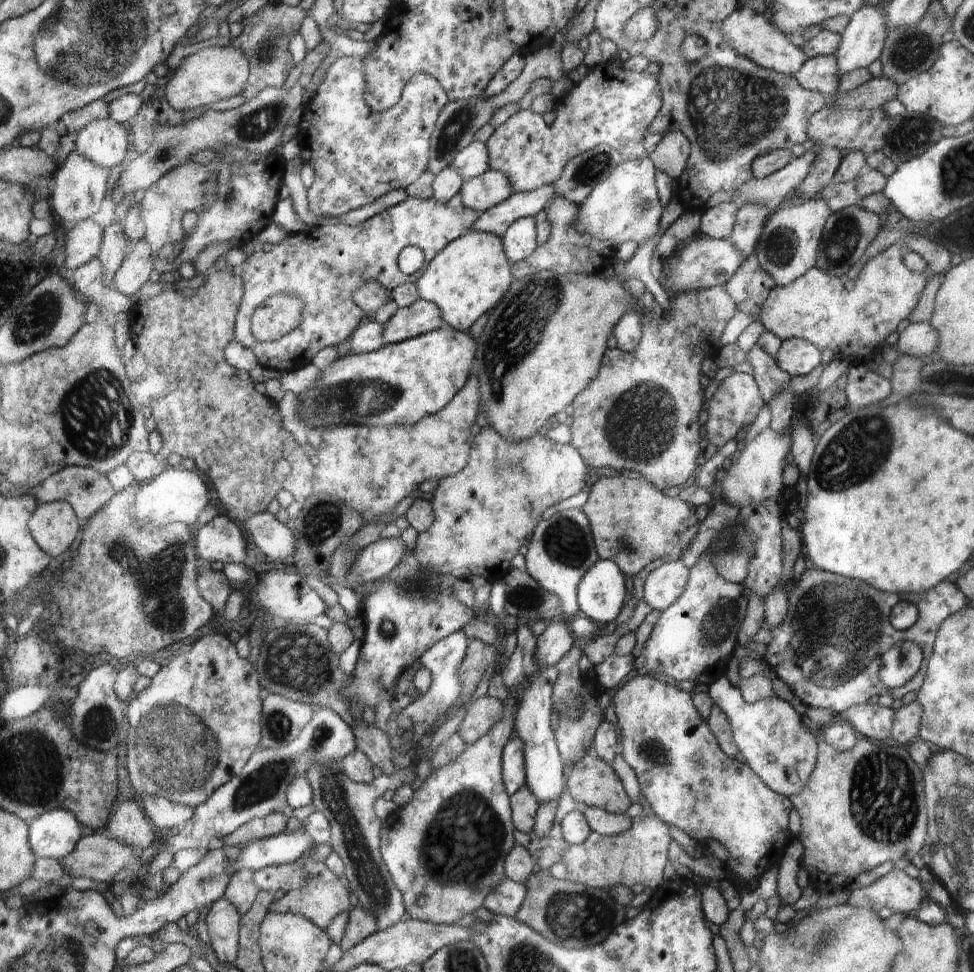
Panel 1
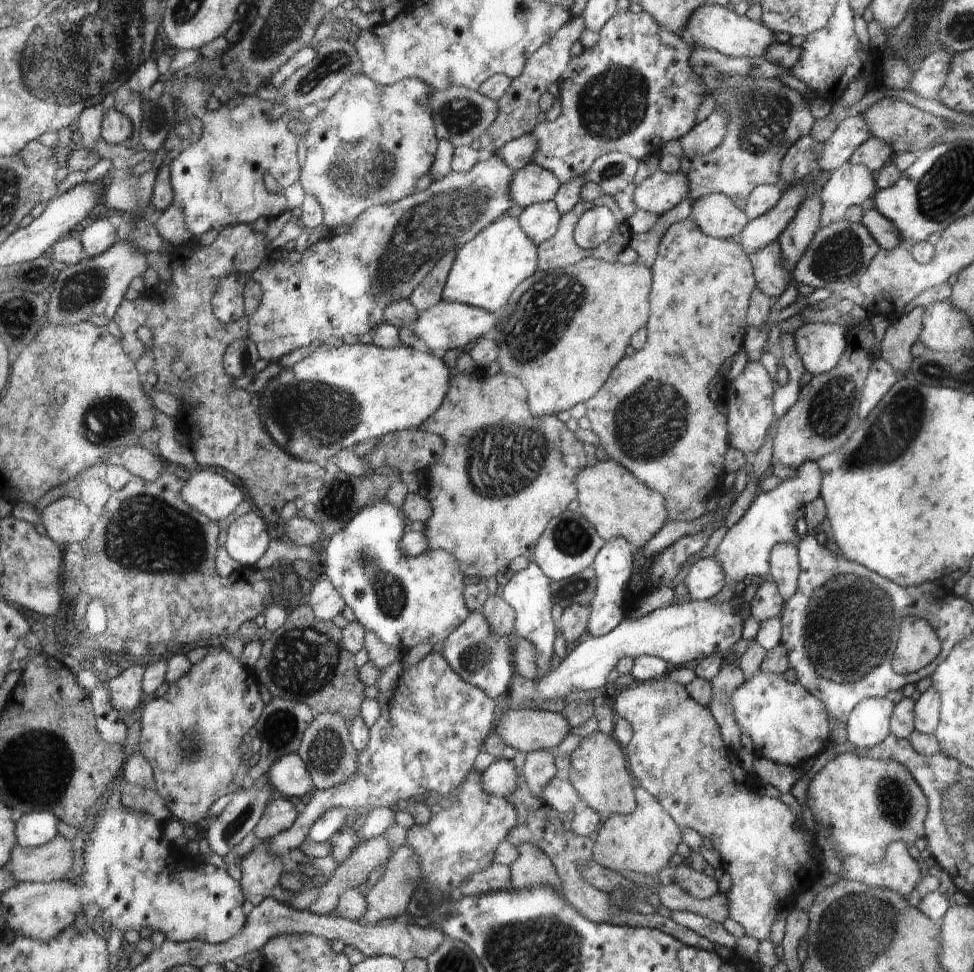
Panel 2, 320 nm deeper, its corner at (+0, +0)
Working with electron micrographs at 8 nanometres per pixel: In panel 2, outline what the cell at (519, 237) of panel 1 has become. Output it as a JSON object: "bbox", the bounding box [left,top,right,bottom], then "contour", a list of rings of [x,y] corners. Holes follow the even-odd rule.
{"bbox":[518,200,560,243],"contour":[[[553,200],[532,203],[518,217],[523,231],[536,243],[548,240],[558,228],[560,211]]]}

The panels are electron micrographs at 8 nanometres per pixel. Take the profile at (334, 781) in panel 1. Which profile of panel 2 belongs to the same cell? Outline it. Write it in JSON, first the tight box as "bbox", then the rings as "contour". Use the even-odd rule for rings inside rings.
{"bbox":[300,712,356,789],"contour":[[[323,712],[317,714],[309,727],[304,731],[304,738],[314,738],[312,744],[304,744],[300,748],[302,758],[306,760],[306,768],[315,789],[329,789],[346,782],[356,772],[356,748],[348,740],[348,724],[338,713]]]}

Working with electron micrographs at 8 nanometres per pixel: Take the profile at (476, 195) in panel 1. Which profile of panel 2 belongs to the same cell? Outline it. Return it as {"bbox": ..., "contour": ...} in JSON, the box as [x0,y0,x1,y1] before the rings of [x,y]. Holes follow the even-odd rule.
{"bbox":[511,162,561,208],"contour":[[[532,162],[515,172],[511,197],[514,203],[525,208],[532,203],[553,200],[560,185],[561,182],[553,172]]]}

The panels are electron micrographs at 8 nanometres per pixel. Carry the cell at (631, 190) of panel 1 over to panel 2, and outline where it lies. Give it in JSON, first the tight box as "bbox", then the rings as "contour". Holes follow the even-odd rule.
{"bbox":[632,164,691,215],"contour":[[[684,164],[682,170],[672,174],[666,174],[658,170],[653,175],[650,175],[644,182],[641,182],[637,187],[635,186],[632,192],[637,208],[656,213],[657,215],[663,215],[668,210],[672,210],[674,206],[678,206],[684,198],[688,198],[688,192],[691,192],[687,172],[688,168]]]}

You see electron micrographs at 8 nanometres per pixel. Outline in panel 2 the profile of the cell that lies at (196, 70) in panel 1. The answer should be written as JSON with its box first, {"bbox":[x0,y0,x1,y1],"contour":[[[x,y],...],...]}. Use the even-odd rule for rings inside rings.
{"bbox":[170,78,302,236],"contour":[[[201,78],[197,79],[195,82],[189,83],[177,98],[178,105],[183,105],[187,113],[201,120],[202,132],[196,143],[185,148],[170,163],[171,184],[175,192],[173,203],[183,208],[185,221],[192,236],[200,236],[208,230],[220,232],[224,227],[232,225],[252,225],[258,218],[276,219],[287,210],[287,200],[282,193],[273,194],[266,189],[263,181],[264,176],[266,174],[273,176],[280,188],[290,186],[299,180],[300,165],[298,165],[296,146],[302,136],[294,135],[286,127],[290,116],[284,116],[276,120],[270,119],[270,110],[273,108],[270,92],[250,94],[246,90],[245,93],[236,95],[228,104],[222,104],[218,109],[208,111],[205,109],[205,102],[208,100],[207,96],[224,89],[224,86],[230,84],[231,81],[228,80],[223,86],[215,87],[212,82],[206,86],[204,82],[201,82]]]}

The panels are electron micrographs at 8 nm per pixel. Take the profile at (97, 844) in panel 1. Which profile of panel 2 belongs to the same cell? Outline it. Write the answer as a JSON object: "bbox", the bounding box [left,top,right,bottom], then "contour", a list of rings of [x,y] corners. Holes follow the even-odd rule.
{"bbox":[3,834,73,883],"contour":[[[58,834],[49,843],[36,848],[16,843],[3,870],[16,883],[51,883],[68,880],[73,862],[72,841]]]}

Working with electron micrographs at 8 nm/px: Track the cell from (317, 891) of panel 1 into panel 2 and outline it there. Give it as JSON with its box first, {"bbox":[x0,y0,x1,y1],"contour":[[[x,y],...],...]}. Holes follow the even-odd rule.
{"bbox":[310,835,393,915],"contour":[[[384,835],[373,837],[362,841],[356,849],[351,852],[350,858],[342,862],[327,883],[319,887],[319,894],[316,901],[310,906],[310,911],[317,915],[336,915],[340,895],[346,889],[358,888],[367,881],[368,875],[378,866],[385,866],[387,860],[392,856],[393,848]]]}

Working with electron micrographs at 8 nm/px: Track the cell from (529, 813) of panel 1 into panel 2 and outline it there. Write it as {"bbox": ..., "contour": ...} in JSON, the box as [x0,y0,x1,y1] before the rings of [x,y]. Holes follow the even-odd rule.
{"bbox":[520,750,556,798],"contour":[[[547,750],[529,752],[520,772],[524,775],[529,791],[539,798],[543,788],[556,777],[555,757]]]}

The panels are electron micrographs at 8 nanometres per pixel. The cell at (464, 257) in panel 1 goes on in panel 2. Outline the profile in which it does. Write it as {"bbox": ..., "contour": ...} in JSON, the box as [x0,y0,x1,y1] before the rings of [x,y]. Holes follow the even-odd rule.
{"bbox":[441,214,536,313],"contour":[[[506,214],[458,248],[441,300],[498,313],[508,304],[516,287],[535,272],[536,242],[523,231],[518,217]]]}

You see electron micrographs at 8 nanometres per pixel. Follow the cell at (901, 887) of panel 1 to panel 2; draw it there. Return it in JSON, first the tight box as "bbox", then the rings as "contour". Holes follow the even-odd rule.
{"bbox":[844,841,923,899],"contour":[[[892,841],[886,847],[882,860],[877,863],[862,862],[859,856],[850,856],[844,864],[844,876],[871,887],[899,892],[907,899],[923,877],[917,860],[908,852],[909,848],[902,841]]]}

